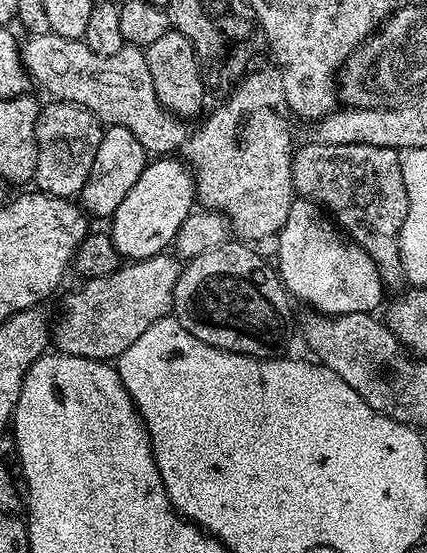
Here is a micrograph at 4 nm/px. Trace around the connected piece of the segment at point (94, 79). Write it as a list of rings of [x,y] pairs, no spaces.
[[[53,33],[32,35],[21,44],[22,65],[35,84],[50,94],[49,98],[75,103],[90,111],[103,124],[132,129],[136,141],[154,157],[177,152],[187,137],[188,128],[179,116],[160,105],[152,85],[152,73],[145,54],[136,46],[125,45],[111,56],[97,55],[81,39],[69,39]]]

